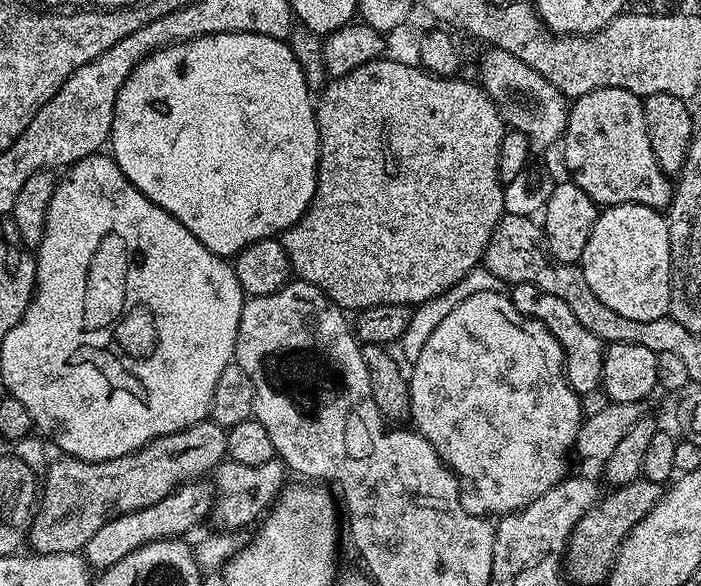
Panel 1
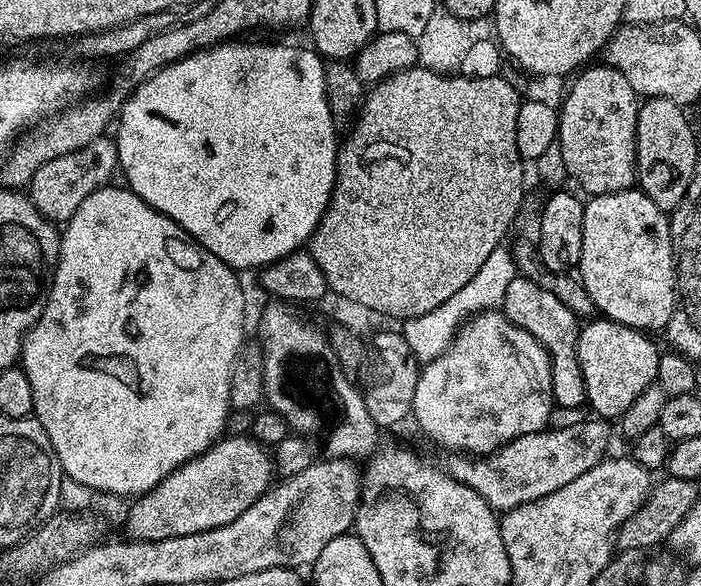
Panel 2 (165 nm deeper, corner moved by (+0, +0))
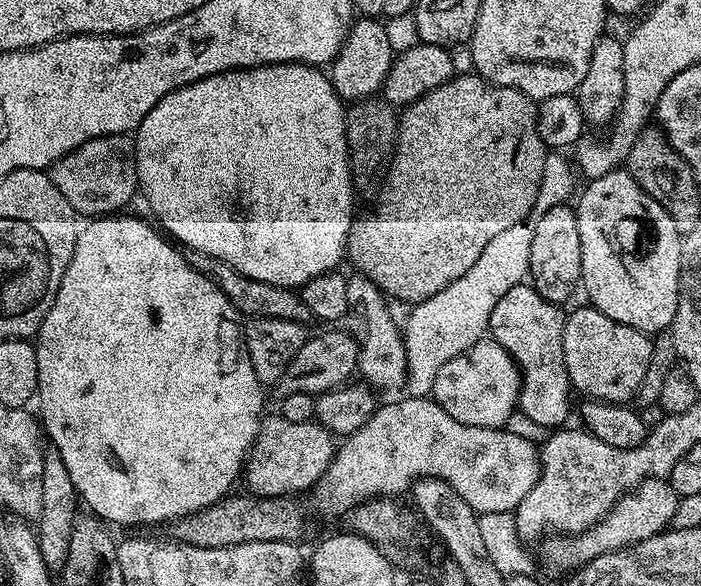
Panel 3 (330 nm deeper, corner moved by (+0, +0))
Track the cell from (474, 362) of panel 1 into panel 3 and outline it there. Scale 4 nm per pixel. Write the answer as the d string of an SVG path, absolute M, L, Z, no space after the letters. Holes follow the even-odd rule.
M483 338L438 370L430 396L450 418L458 418L466 426L503 428L518 408L520 368L498 341Z

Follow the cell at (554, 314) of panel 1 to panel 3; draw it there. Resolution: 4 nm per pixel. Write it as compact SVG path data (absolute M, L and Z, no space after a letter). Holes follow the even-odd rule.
M521 282L507 290L490 313L488 332L516 359L520 368L518 410L543 428L559 429L567 425L574 389L566 370L566 354L562 354L562 334L566 312L559 304L551 304L531 283Z

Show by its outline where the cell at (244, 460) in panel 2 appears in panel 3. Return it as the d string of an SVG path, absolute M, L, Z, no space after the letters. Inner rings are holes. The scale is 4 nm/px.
M278 414L269 415L261 423L260 433L244 465L243 479L248 479L247 491L254 496L291 496L307 493L316 487L330 466L338 449L337 437L312 420L286 422Z

